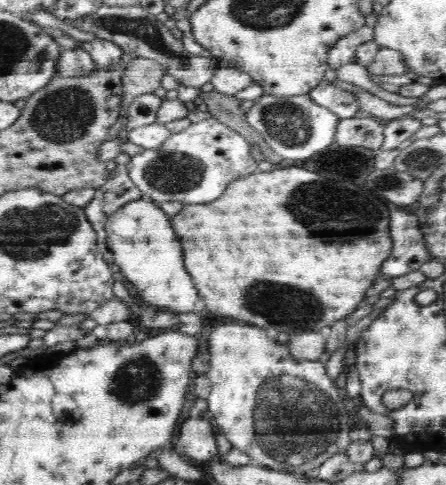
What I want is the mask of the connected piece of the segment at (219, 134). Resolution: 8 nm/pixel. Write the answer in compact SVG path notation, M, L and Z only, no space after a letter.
M212 117L172 133L160 148L144 149L126 165L134 186L156 203L208 204L220 198L232 180L256 172L258 162L250 155L250 145L239 132Z

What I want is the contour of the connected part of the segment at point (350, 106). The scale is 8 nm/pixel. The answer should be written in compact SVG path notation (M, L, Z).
M326 82L313 88L309 95L316 104L326 107L340 119L355 118L360 115L360 103L352 92L340 89Z

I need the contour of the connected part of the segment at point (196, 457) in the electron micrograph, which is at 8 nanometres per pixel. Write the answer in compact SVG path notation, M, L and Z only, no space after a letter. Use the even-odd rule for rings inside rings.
M188 418L182 423L179 436L179 451L188 460L203 465L218 458L215 433L205 418Z

